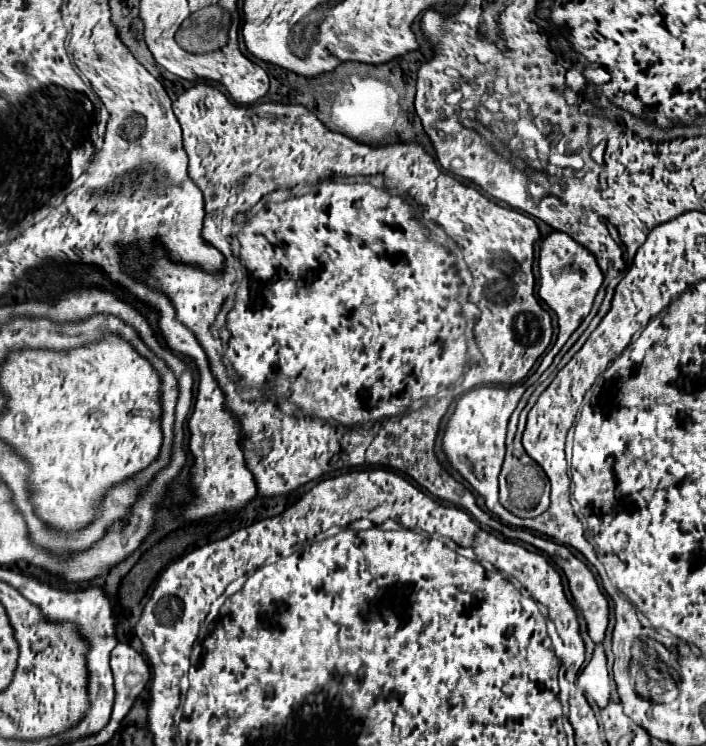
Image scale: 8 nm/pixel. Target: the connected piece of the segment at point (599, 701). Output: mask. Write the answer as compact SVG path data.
M597 648L593 652L593 660L587 664L587 668L579 676L579 684L595 700L595 704L599 708L605 708L609 704L609 700L611 700L611 678L609 678L607 658L603 654L603 648Z

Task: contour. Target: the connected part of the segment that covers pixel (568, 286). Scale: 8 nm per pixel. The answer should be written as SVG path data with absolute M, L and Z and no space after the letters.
M549 232L539 240L539 256L537 256L537 296L539 300L557 314L557 340L551 352L559 352L569 336L579 328L581 320L589 314L593 298L603 282L603 272L599 270L595 256L569 238L563 232Z

